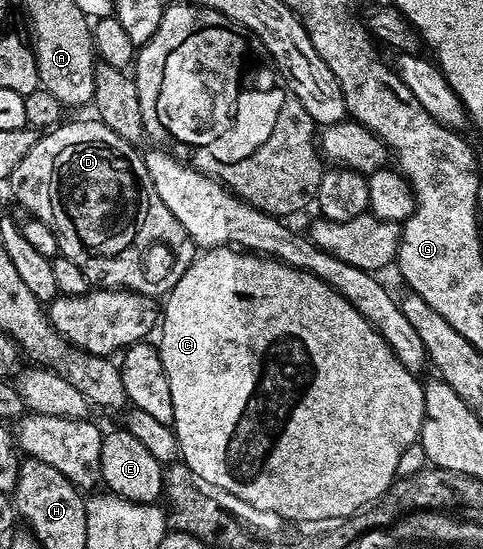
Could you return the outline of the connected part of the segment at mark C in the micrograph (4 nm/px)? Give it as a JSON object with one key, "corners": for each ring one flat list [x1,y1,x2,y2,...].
{"corners":[[217,246,214,250,202,250,195,257,194,263,188,268,188,272,184,272,184,276,180,276,180,280,176,280,176,284,170,289,170,293,165,295,164,302,166,302,166,310,164,306,160,314,162,342,159,341,157,343,158,355,162,358,164,372,168,376,168,388,172,392,172,412,174,413,172,429,175,437,178,439,178,452,181,461,185,462,188,468,192,468,192,472,199,474,203,480,208,480,208,484,217,484,218,487,240,496,241,502,252,504,255,511,265,512,270,516,277,516,287,523,290,521,326,522,322,524,330,524,335,520,349,518,350,515,357,514,358,511,364,510,367,506,377,502,394,485,398,478,400,456,404,456,404,450,411,446,412,443,419,441,422,432,422,421,426,418,424,386,421,381,418,383,419,379,408,368,404,368,404,364,400,364,400,360,394,355,390,345,382,339,380,332,375,326,367,318,360,316,360,312,356,312,356,308,352,308,352,304,348,304,348,300,344,296,340,296,340,292,336,292,328,284,324,284,324,280,320,280,303,270,285,266,283,262,278,262,274,258,243,252,229,246]]}

